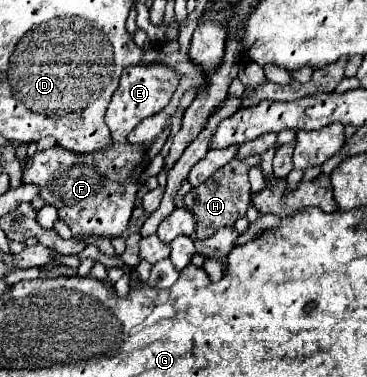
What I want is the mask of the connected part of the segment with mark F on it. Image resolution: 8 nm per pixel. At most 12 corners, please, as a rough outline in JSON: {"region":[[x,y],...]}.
{"region":[[59,145],[25,161],[73,235],[119,237],[147,149]]}

